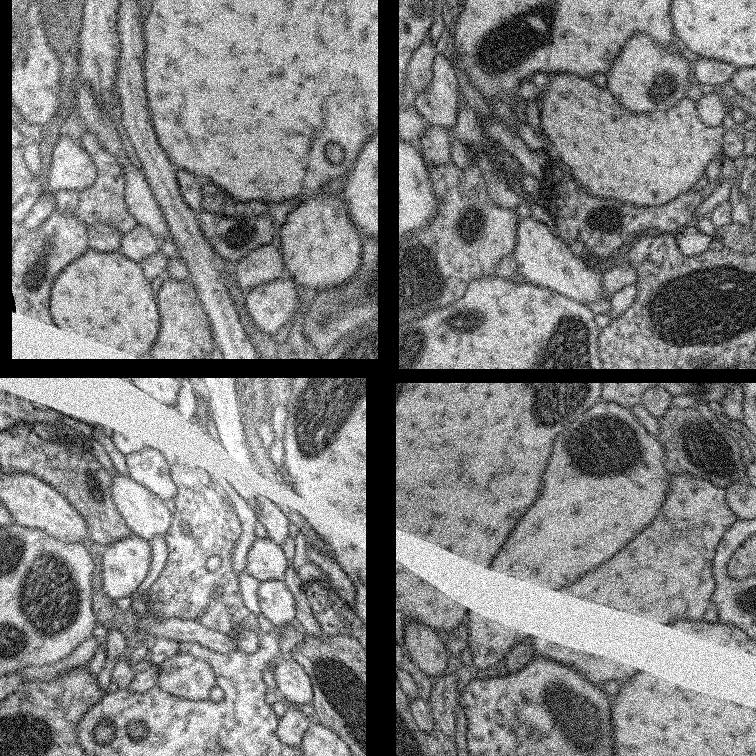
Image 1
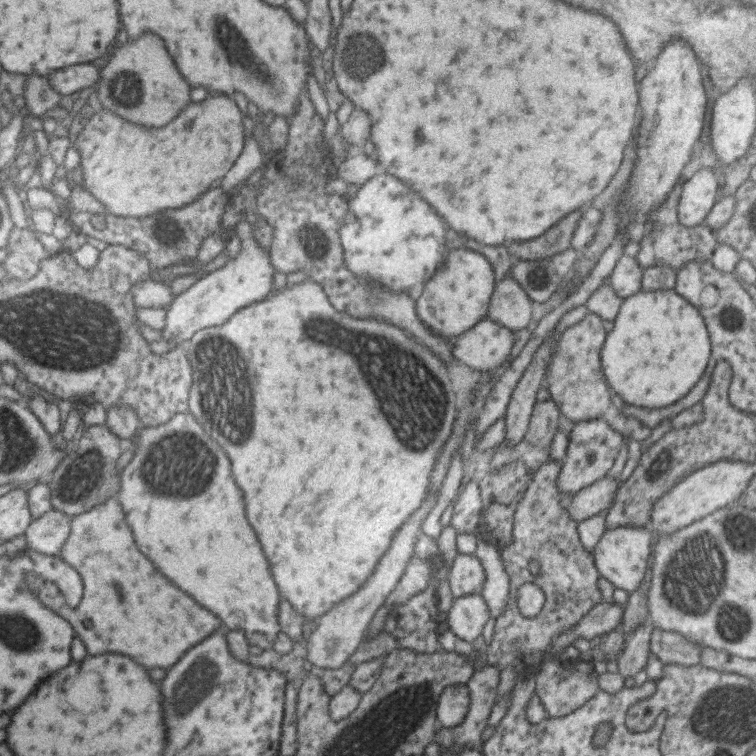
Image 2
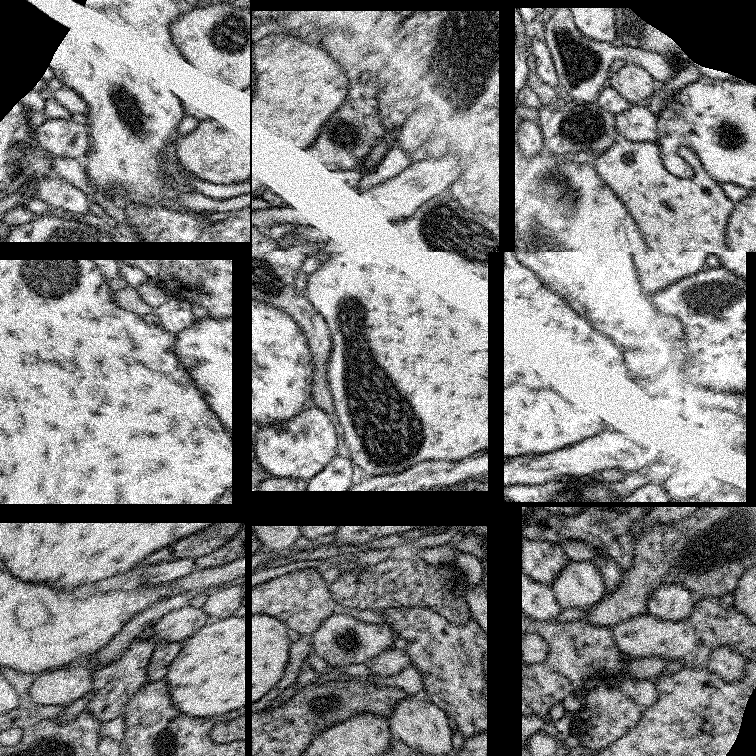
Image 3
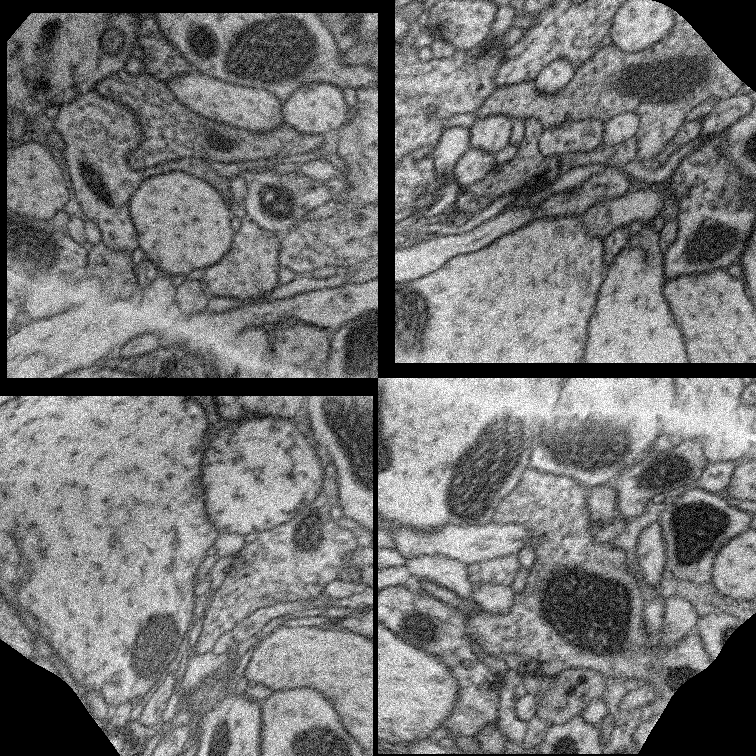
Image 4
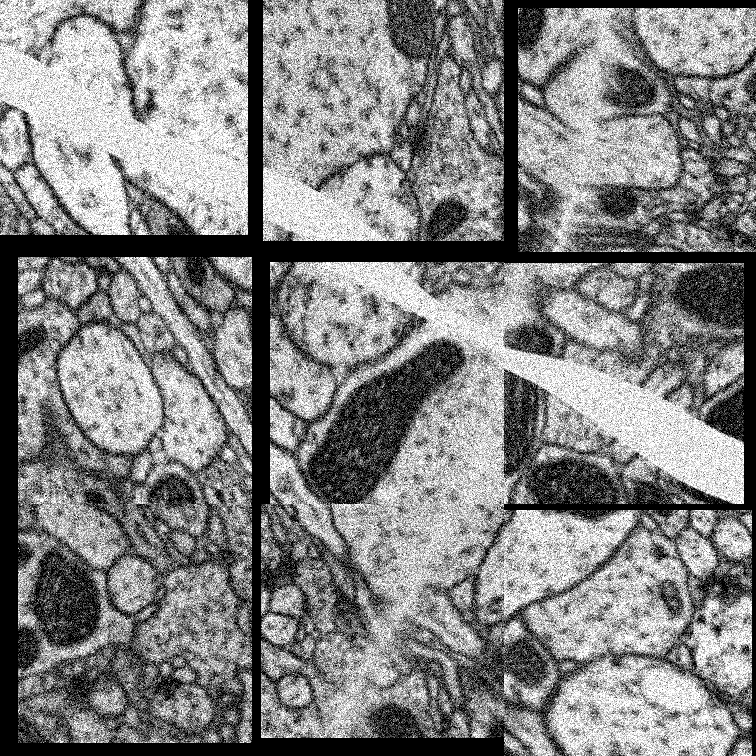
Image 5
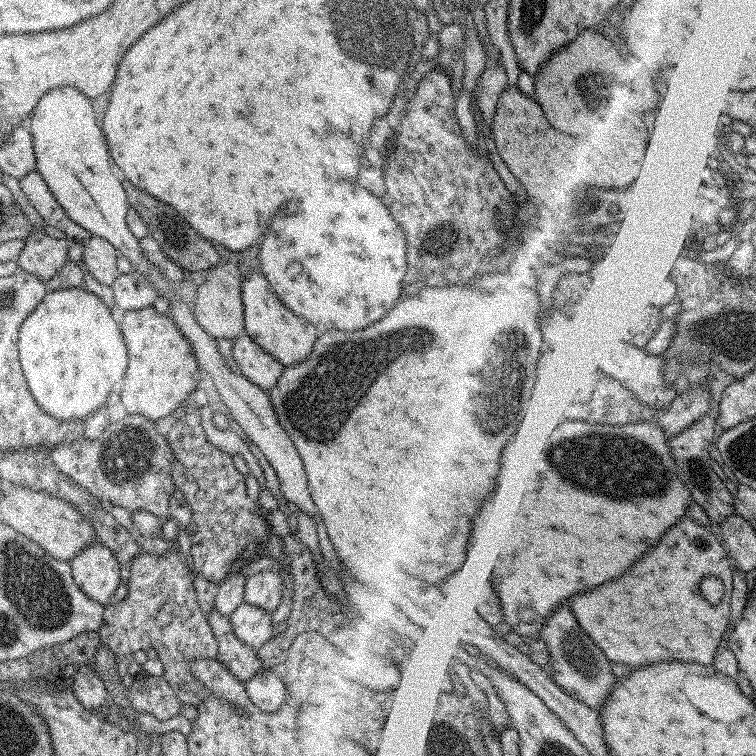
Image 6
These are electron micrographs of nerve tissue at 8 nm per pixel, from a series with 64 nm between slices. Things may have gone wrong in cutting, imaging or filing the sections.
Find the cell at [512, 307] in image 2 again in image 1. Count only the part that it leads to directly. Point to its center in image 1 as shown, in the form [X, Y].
[263, 264]

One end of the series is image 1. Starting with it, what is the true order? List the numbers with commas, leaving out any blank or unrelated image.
1, 2, 3, 4, 5, 6

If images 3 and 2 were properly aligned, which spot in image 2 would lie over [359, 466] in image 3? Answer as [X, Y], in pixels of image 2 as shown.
[456, 379]

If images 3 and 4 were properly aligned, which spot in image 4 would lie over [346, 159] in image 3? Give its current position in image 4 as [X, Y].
[406, 595]

